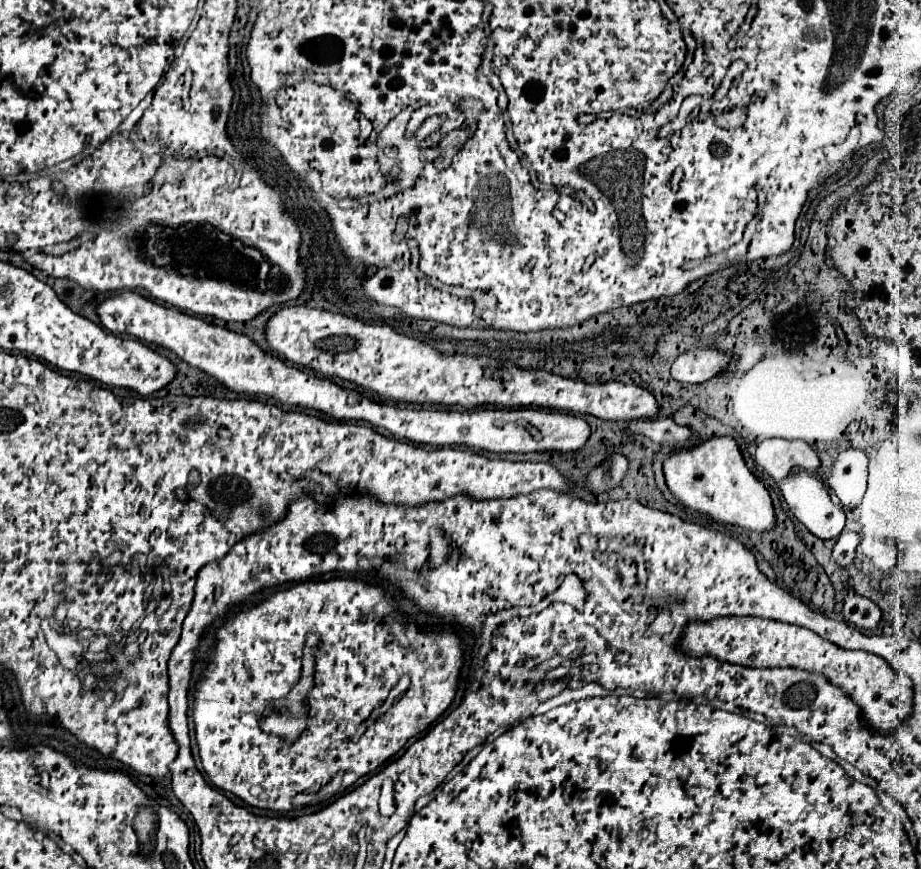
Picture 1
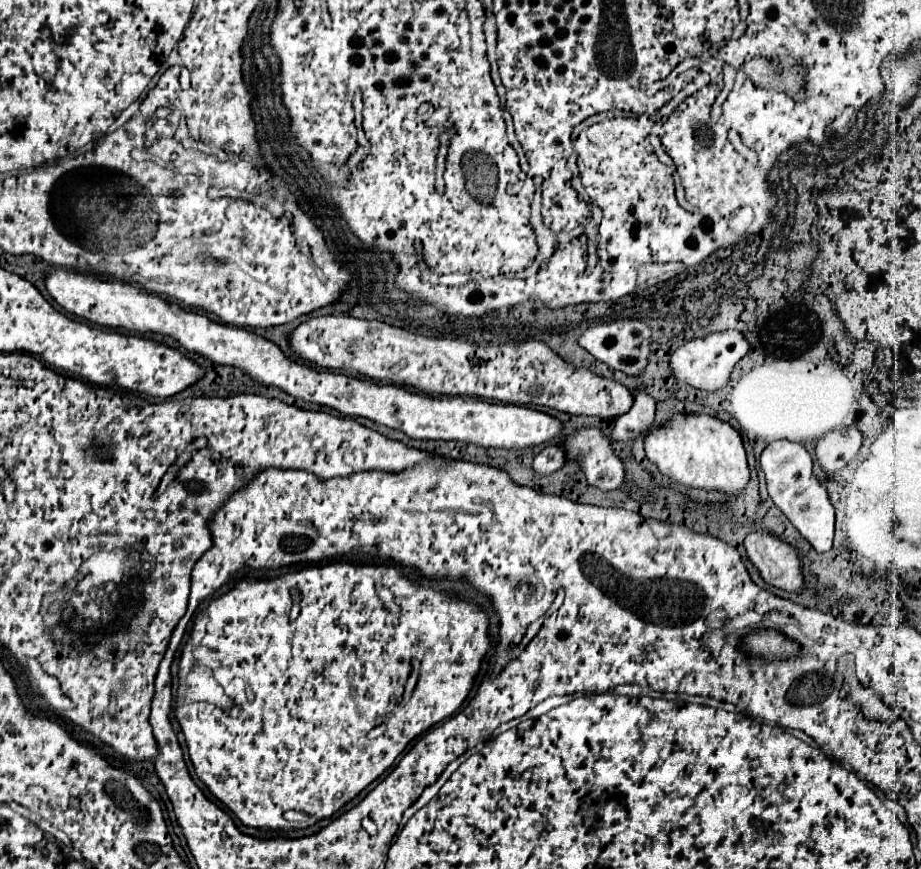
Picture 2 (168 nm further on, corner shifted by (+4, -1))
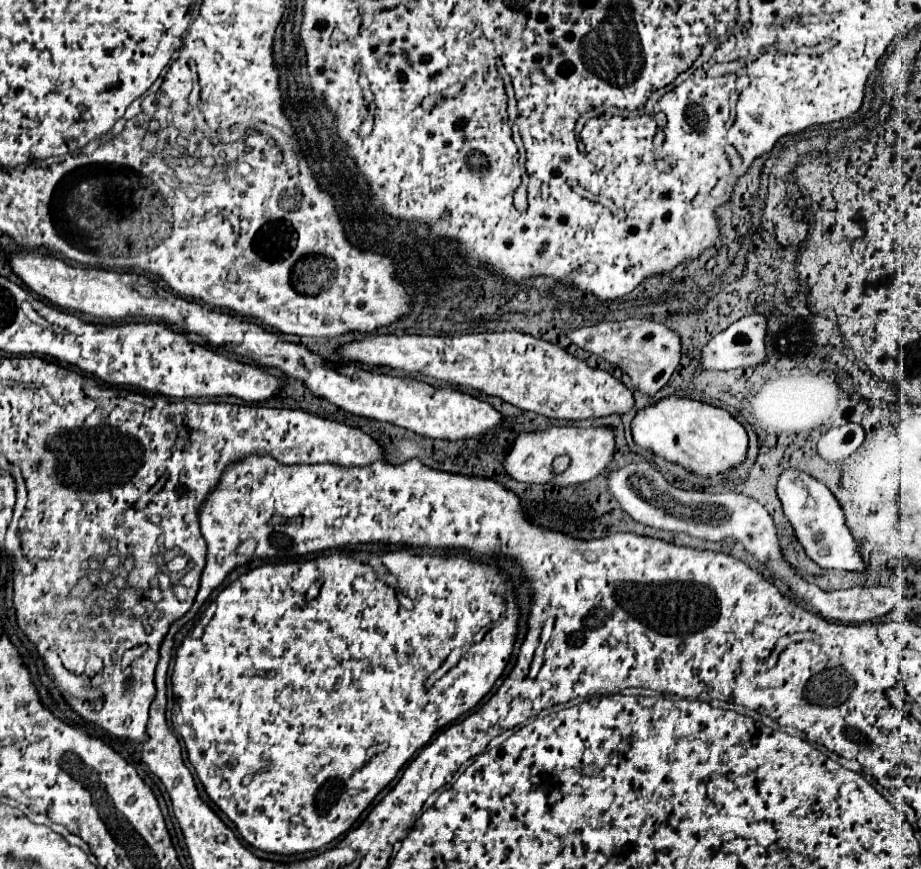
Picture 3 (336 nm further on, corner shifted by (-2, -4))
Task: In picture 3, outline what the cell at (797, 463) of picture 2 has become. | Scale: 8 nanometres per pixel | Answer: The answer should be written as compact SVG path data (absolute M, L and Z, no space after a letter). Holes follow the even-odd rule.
M788 470L778 480L778 498L784 508L784 516L794 528L794 534L798 542L802 544L808 558L812 558L820 568L830 570L846 570L846 572L858 572L862 574L866 570L866 562L860 554L860 546L854 540L852 532L846 526L844 510L834 498L834 494L818 480L814 480L808 474L802 474L798 470ZM806 490L816 500L816 508L804 508L806 504Z

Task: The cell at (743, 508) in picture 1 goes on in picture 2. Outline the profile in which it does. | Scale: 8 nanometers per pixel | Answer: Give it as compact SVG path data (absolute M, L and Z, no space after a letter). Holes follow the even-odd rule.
M674 415L666 425L652 429L644 441L646 457L670 481L690 489L720 491L722 495L738 495L748 487L750 471L740 433L728 423L710 415Z

